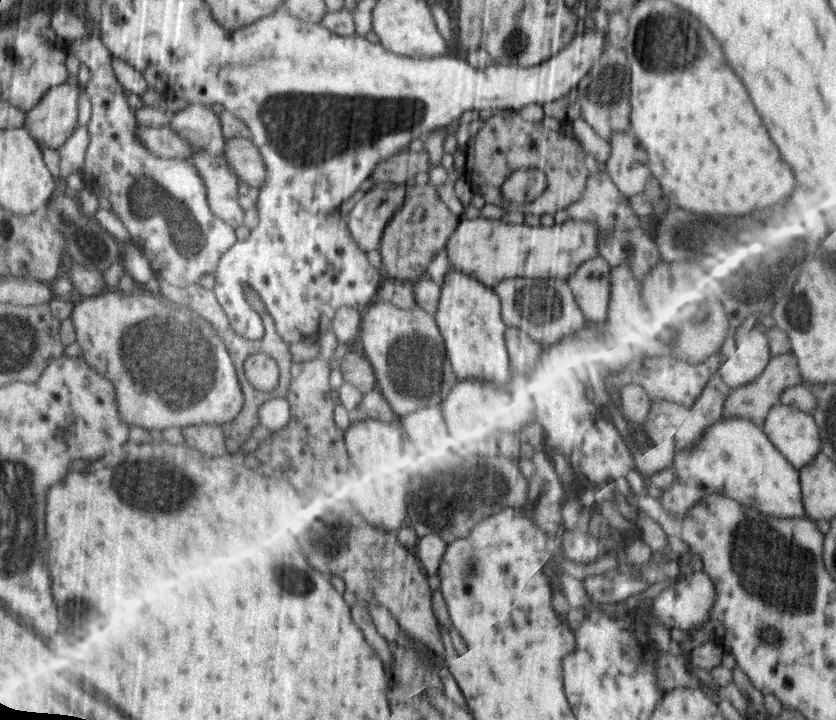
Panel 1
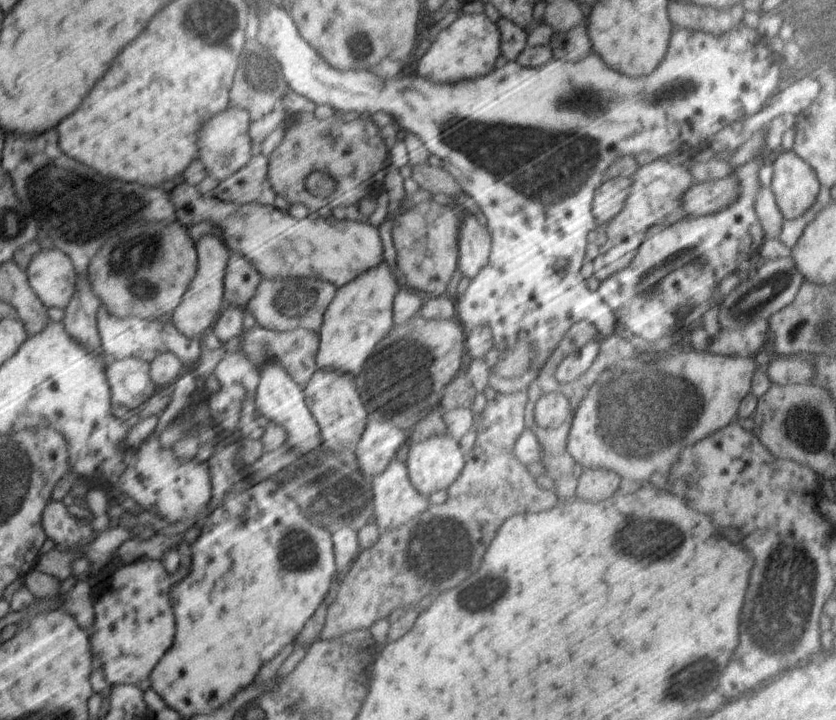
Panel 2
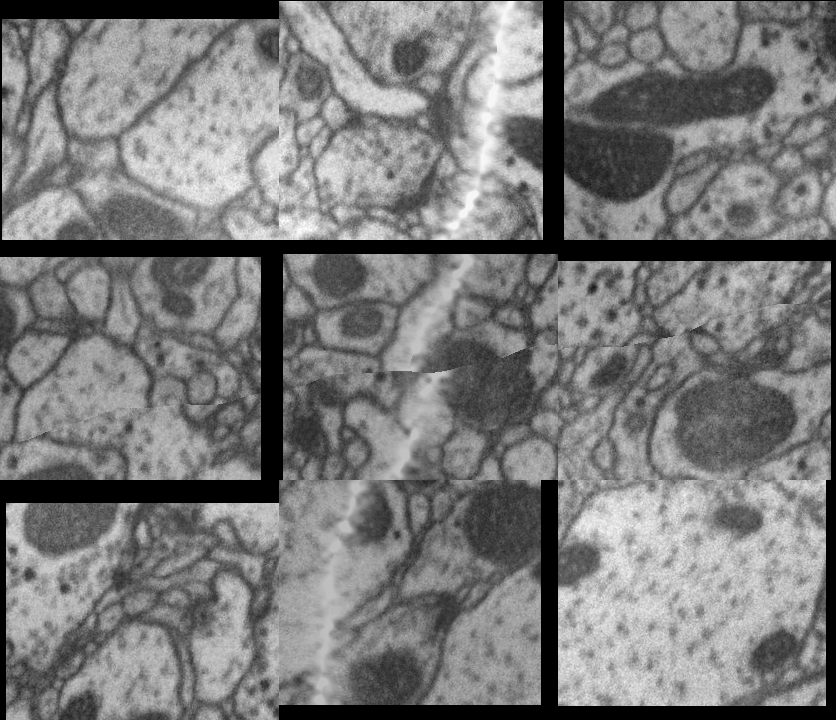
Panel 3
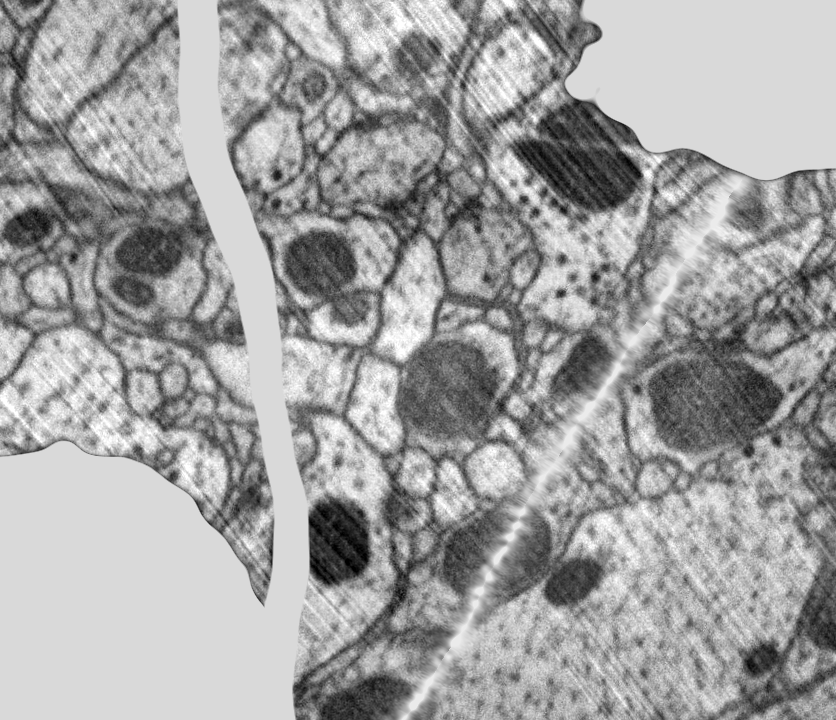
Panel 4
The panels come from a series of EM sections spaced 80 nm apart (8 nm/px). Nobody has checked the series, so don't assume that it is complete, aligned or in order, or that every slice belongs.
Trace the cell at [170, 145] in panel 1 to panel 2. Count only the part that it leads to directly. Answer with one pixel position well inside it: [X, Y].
[703, 199]

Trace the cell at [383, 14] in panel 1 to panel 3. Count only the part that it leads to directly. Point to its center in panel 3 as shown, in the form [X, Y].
[513, 46]

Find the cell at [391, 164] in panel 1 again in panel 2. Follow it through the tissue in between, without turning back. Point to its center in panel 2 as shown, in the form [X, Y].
[435, 180]

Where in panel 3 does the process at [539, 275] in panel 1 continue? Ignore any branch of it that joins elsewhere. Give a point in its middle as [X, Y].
[333, 267]

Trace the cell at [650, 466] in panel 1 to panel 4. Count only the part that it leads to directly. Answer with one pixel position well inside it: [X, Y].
[145, 393]

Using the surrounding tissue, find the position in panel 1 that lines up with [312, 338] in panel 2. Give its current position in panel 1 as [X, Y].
[512, 341]

